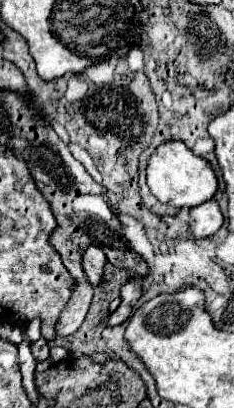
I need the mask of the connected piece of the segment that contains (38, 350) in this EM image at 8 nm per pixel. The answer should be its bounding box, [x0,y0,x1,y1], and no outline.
[31,337,50,362]

